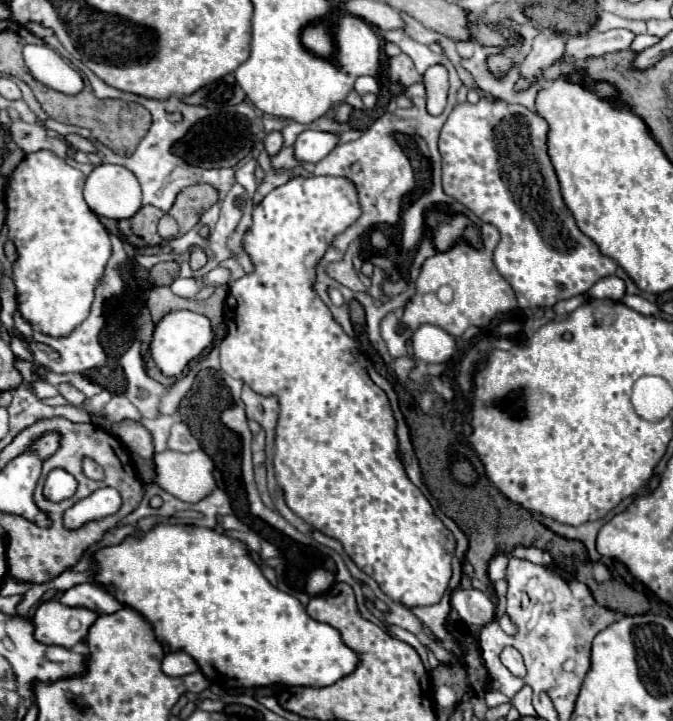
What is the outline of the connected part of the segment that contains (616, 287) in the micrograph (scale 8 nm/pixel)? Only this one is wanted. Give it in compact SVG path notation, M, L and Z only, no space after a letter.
M607 276L599 280L589 292L589 298L611 298L611 300L623 300L625 296L625 282L617 276Z

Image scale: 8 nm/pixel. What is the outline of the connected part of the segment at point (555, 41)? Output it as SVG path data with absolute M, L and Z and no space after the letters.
M545 30L533 40L533 50L523 60L521 70L519 70L519 80L515 84L517 92L527 90L533 82L541 80L543 72L563 58L563 54L565 54L565 40L567 40L565 36L549 34Z

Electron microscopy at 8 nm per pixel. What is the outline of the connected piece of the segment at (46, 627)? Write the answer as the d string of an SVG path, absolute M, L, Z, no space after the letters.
M53 598L39 604L35 610L35 638L43 644L71 648L87 636L95 618L97 612L89 608L71 608Z

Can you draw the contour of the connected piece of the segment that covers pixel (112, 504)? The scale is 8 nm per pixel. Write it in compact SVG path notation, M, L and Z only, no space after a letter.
M115 488L95 490L91 496L79 500L63 514L63 524L67 528L79 528L89 520L99 520L109 514L115 514L121 506L121 496Z

